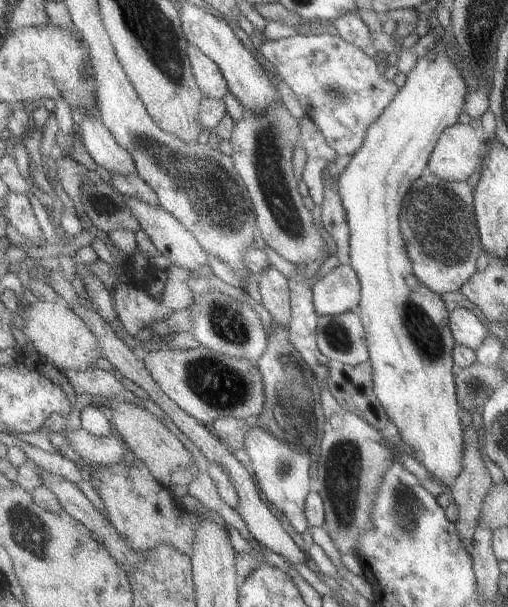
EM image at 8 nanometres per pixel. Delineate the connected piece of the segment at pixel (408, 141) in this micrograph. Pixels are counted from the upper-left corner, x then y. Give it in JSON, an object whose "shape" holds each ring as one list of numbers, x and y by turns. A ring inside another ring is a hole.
{"shape":[[439,37,435,50,427,56,421,56,417,64,406,73,405,84,401,85,394,102,370,128,362,150,353,156,339,176,339,192,352,228,352,265,359,274,363,292,361,304,356,311,361,315,367,332,377,396,391,417,391,429,399,432,403,444,407,444,411,450,411,456,421,462,433,478,447,485,457,479,462,470,461,456,464,449,460,406,457,406,458,396,455,396,456,380,453,380,451,372,454,359,451,350,455,346,455,339,453,330,447,326,450,322,447,322,447,308,443,300,414,275,414,264,402,236,401,212,411,187,424,173,425,166,429,166,427,160,433,154,438,140,457,122,457,116,464,112,467,89,461,71,448,56]]}

